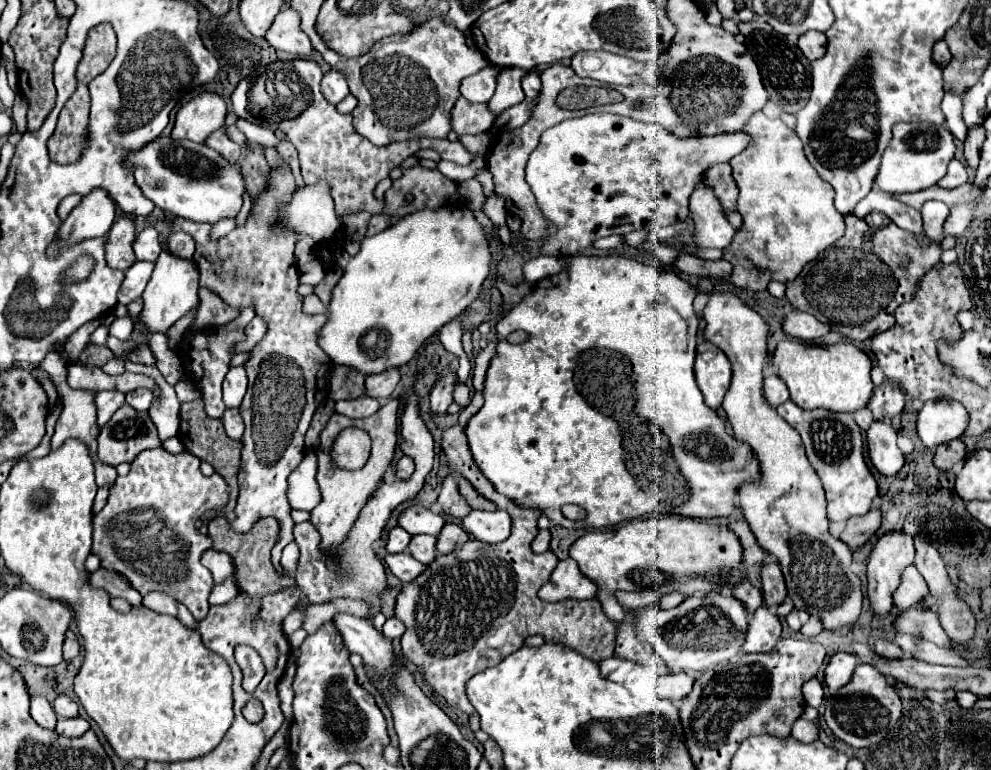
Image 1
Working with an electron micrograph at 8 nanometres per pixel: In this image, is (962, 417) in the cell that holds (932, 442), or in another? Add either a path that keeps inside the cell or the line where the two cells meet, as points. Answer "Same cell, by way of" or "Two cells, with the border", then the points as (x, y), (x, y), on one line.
Same cell, by way of (938, 418)

